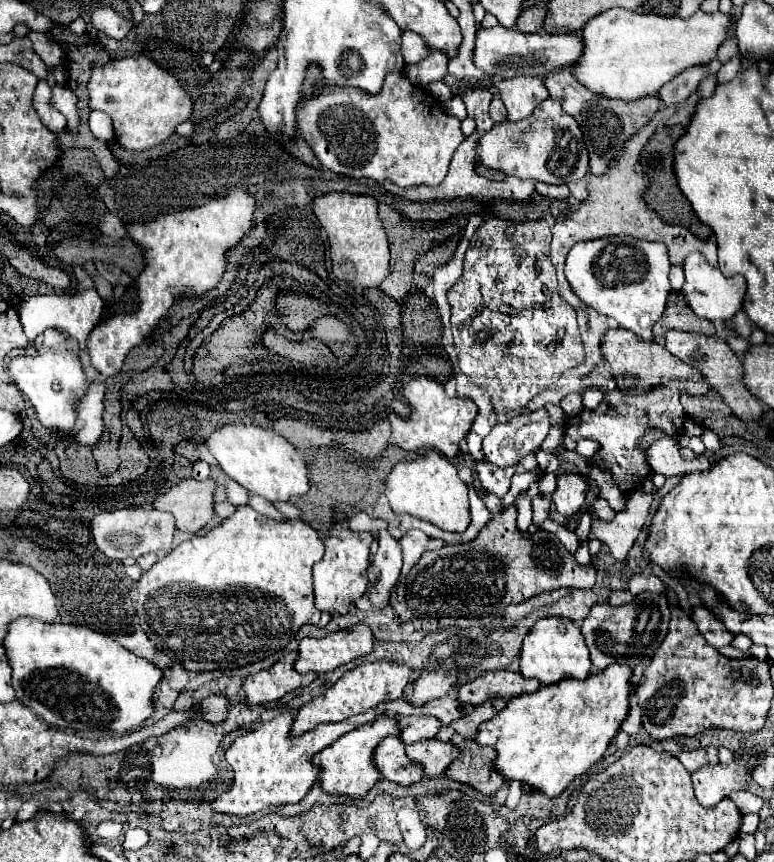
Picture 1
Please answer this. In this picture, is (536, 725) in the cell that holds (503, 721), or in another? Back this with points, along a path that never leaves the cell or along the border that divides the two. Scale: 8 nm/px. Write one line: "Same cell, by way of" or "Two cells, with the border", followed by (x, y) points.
Same cell, by way of (519, 725)

